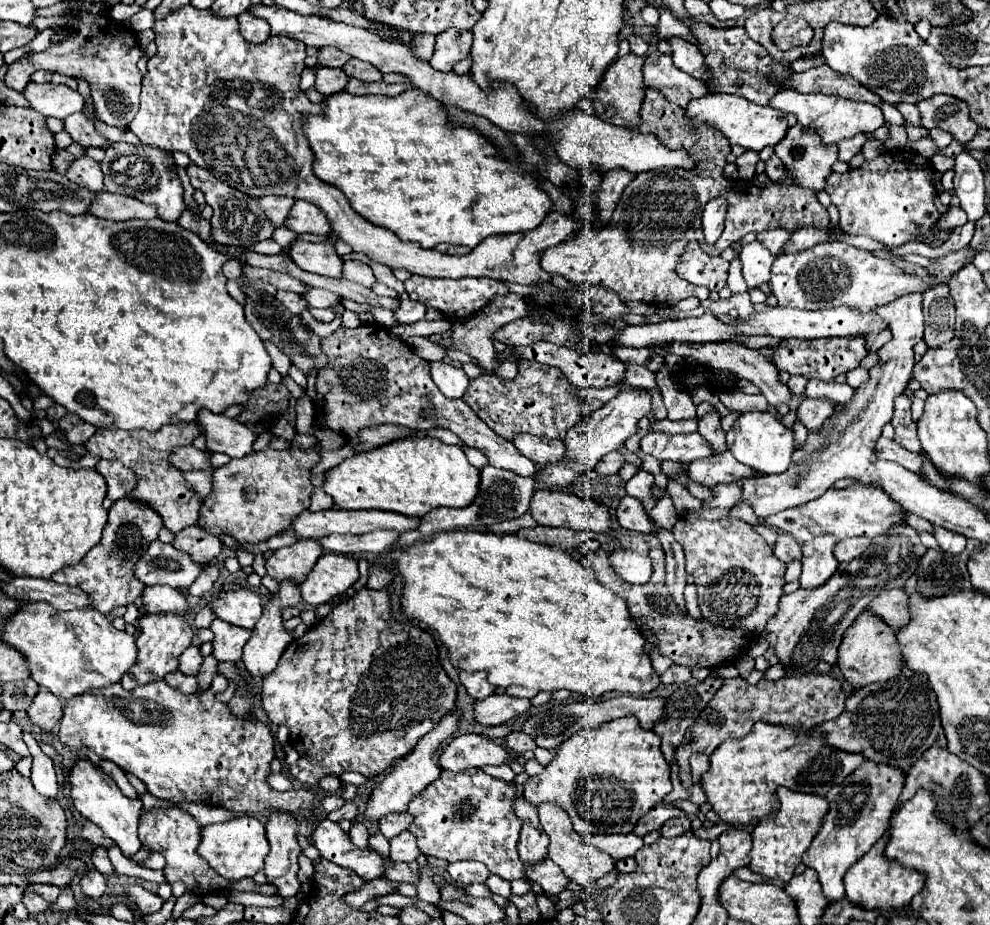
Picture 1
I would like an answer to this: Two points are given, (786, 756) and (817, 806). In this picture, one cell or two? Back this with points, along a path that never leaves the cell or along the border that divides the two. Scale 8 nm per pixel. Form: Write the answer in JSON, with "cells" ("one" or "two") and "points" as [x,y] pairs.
{"cells":"two","points":[[759,822],[761,820],[775,816],[777,809],[775,790],[777,788],[785,787],[795,792],[816,794],[817,796],[826,797]]}

